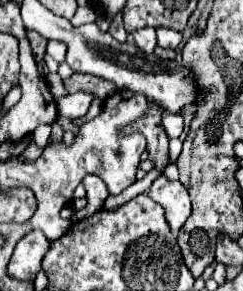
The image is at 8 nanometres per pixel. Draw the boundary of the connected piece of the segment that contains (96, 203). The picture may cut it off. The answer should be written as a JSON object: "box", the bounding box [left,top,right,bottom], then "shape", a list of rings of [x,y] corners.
{"box":[73,175,109,223],"shape":[[[97,175],[85,177],[85,179],[83,179],[83,185],[85,185],[85,189],[87,189],[87,199],[89,199],[89,203],[87,203],[85,209],[81,209],[81,211],[75,213],[73,223],[79,221],[79,219],[89,217],[89,215],[93,215],[93,213],[97,213],[97,209],[103,209],[103,203],[105,203],[105,199],[109,197],[107,185],[105,185],[103,179],[99,179]]]}

